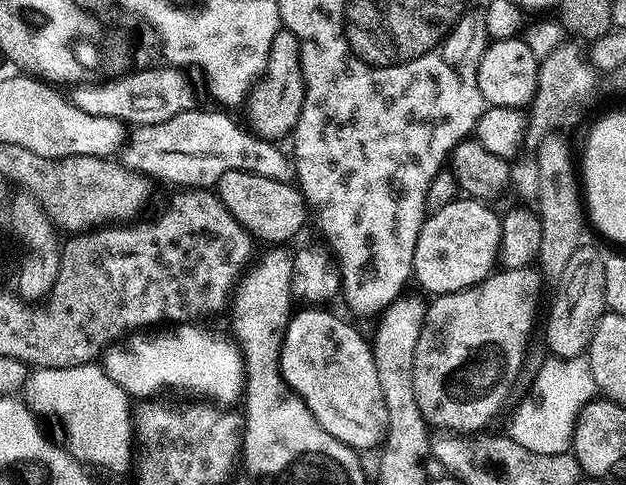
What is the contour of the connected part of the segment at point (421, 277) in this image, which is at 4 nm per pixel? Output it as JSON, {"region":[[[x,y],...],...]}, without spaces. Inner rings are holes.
{"region":[[[459,196],[451,204],[443,204],[443,208],[432,211],[426,217],[421,225],[419,240],[415,240],[413,257],[413,278],[422,286],[420,289],[426,295],[436,296],[466,290],[477,286],[494,273],[501,252],[501,220],[498,211],[493,211],[493,208],[492,205],[478,202],[476,198]]]}

